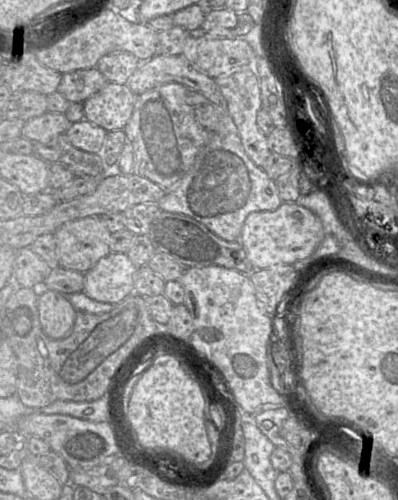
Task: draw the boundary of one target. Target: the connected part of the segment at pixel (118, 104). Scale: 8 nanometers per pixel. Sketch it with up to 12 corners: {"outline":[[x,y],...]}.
{"outline":[[108,82],[83,103],[84,120],[124,130],[136,97]]}

